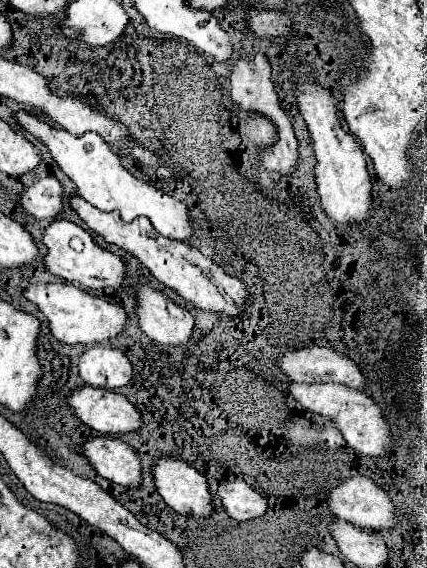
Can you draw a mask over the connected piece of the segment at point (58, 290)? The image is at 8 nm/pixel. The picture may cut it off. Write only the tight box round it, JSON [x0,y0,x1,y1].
[24,284,128,344]

